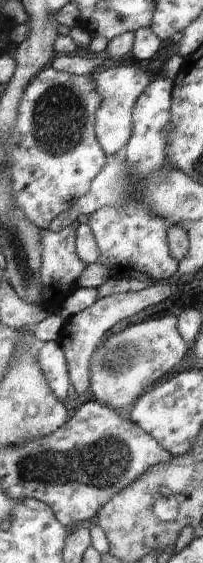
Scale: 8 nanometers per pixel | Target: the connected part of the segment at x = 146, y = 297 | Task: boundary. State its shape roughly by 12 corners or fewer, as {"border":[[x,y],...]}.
{"border":[[176,284],[98,298],[61,330],[77,397],[90,386],[102,336],[120,320],[160,304]]}

